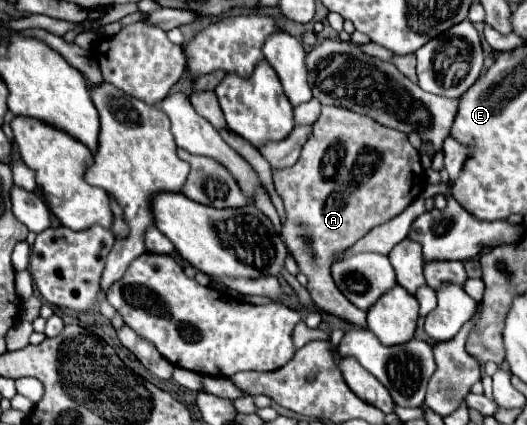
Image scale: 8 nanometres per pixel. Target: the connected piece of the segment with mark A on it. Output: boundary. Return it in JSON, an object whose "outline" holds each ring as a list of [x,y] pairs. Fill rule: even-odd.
{"outline":[[[322,106],[322,114],[314,122],[314,130],[298,162],[272,174],[276,192],[286,208],[282,240],[300,272],[306,274],[306,290],[316,308],[358,328],[366,328],[366,312],[344,298],[332,280],[330,268],[336,262],[338,250],[352,246],[368,230],[398,216],[424,192],[426,180],[418,150],[400,130],[390,130],[352,110]],[[334,168],[336,172],[332,174]]]}

